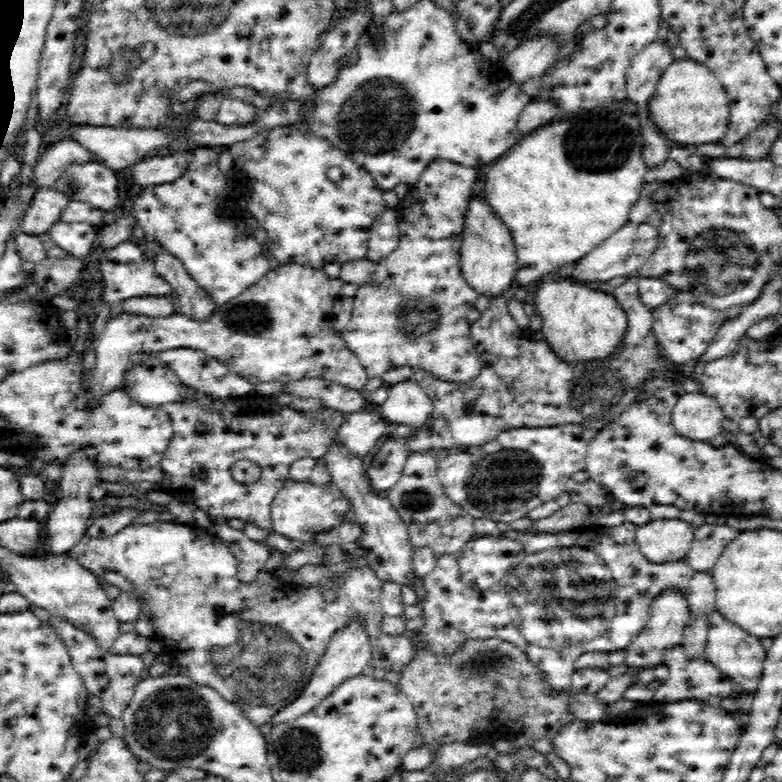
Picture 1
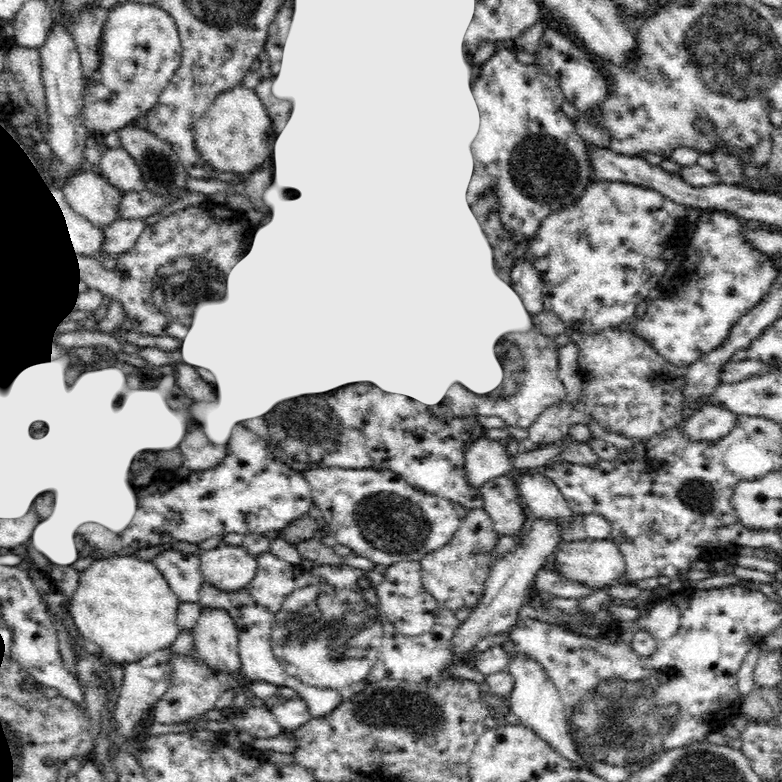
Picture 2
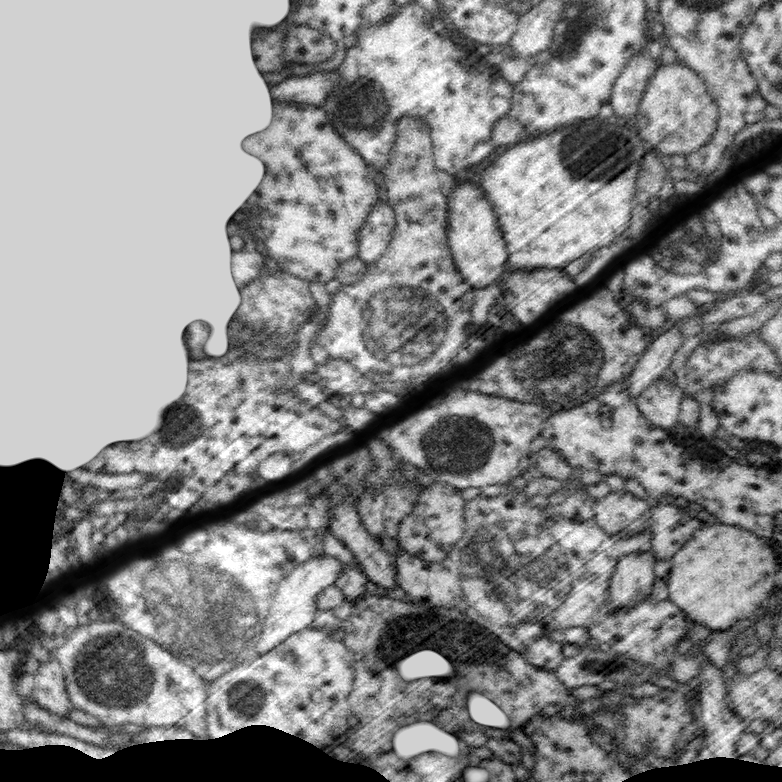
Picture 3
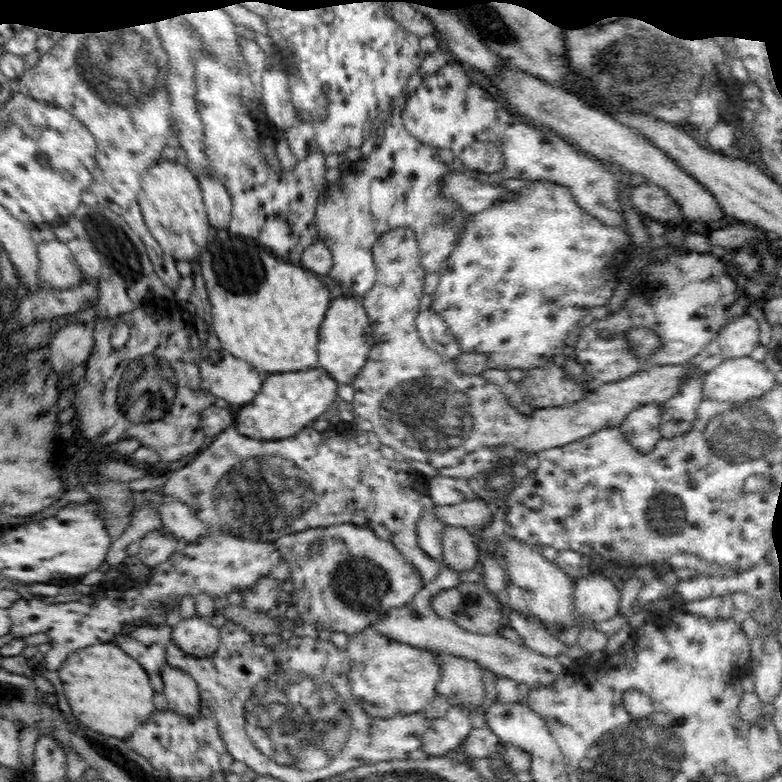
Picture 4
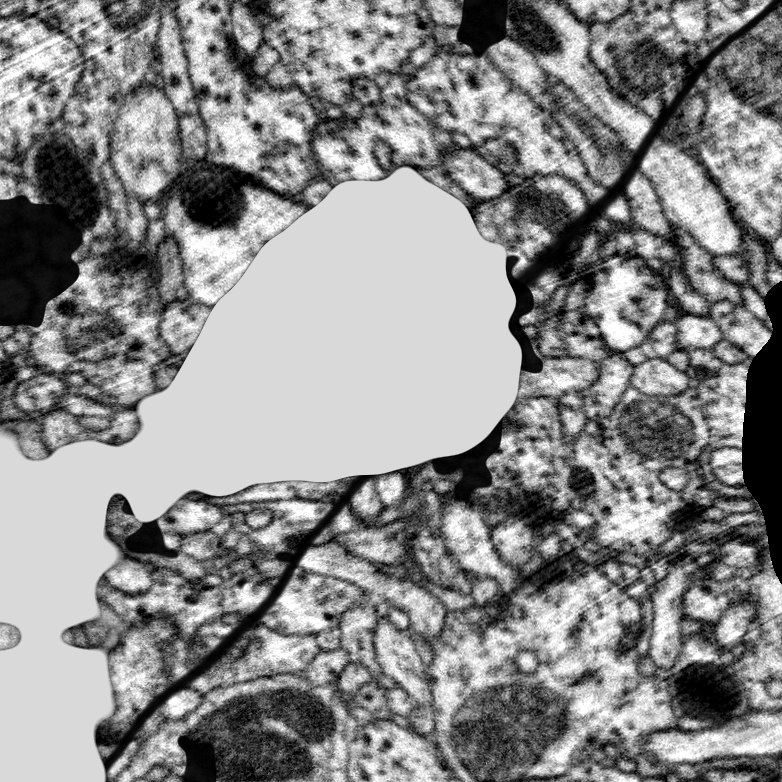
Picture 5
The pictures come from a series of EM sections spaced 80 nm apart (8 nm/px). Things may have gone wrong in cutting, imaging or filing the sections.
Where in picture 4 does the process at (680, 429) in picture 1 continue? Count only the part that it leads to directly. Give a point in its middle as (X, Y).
(156, 551)

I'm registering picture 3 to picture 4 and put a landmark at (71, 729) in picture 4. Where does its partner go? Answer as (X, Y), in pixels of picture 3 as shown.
(761, 625)

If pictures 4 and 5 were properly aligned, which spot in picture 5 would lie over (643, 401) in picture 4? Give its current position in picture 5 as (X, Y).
(577, 382)

